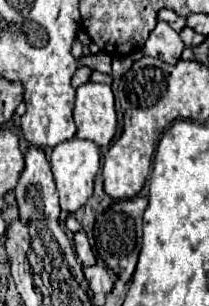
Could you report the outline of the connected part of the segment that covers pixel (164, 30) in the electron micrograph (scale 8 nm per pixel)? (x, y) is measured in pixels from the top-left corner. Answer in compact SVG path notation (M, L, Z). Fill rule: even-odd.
M157 21L157 27L151 31L149 39L143 45L143 55L159 57L169 65L175 65L183 53L185 45L177 31L173 31L165 21Z

